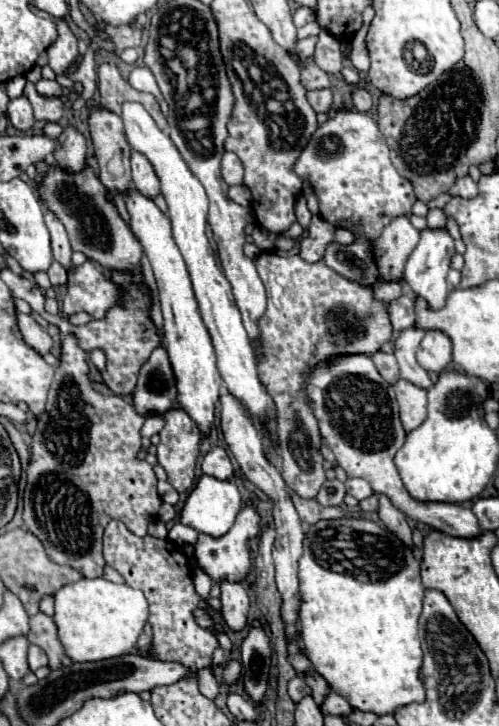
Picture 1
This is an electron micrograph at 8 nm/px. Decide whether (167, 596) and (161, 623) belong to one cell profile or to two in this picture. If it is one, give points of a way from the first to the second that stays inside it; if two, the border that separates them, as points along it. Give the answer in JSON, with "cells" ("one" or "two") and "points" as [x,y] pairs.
{"cells":"one","points":[[162,609]]}

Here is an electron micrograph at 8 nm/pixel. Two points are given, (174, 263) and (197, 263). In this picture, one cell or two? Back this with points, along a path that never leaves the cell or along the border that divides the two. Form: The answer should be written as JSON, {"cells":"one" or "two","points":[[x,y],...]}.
{"cells":"two","points":[[166,214],[169,216],[169,221],[172,225],[174,240],[184,257],[188,272],[190,273],[194,294],[202,318]]}

